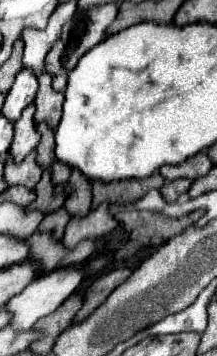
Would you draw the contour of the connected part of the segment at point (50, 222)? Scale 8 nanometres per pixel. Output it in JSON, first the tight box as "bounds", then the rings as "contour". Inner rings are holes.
{"bounds":[38,207,70,239],"contour":[[[60,207],[58,211],[48,213],[48,215],[44,217],[44,221],[42,221],[42,225],[38,227],[38,231],[50,231],[50,233],[54,233],[58,239],[62,239],[68,221],[70,221],[70,213],[66,211],[66,207]]]}

